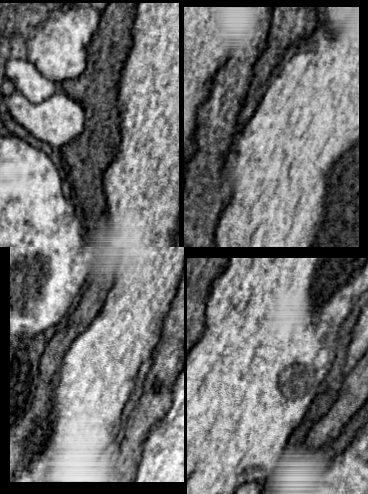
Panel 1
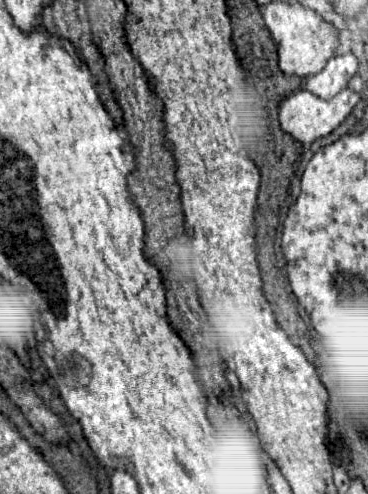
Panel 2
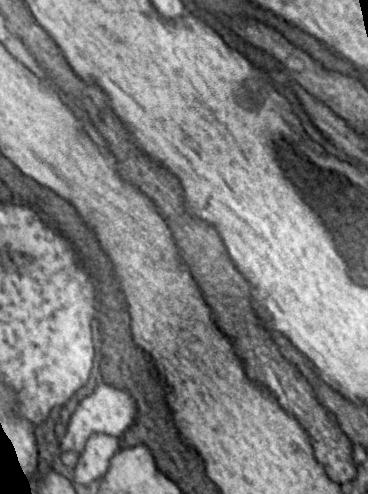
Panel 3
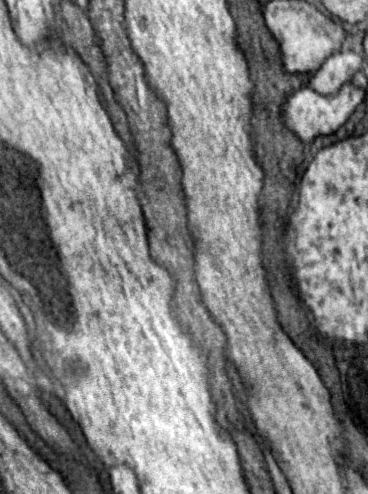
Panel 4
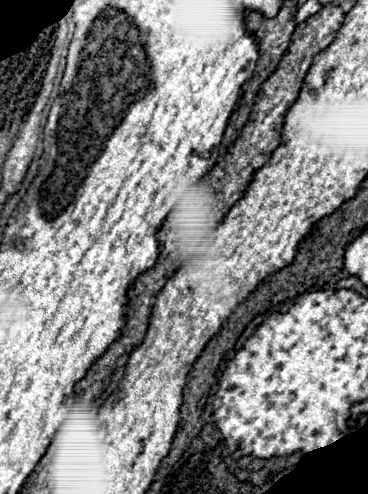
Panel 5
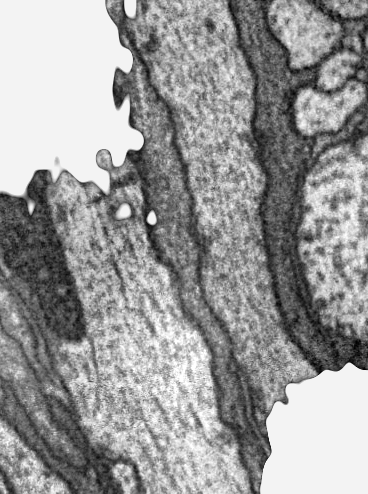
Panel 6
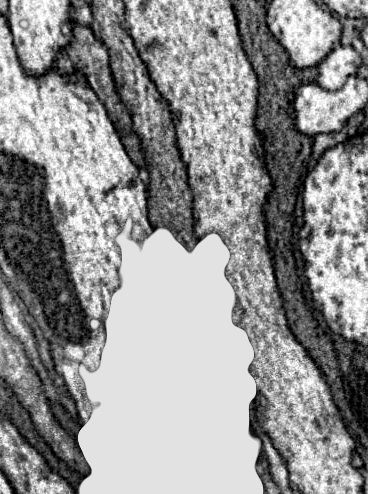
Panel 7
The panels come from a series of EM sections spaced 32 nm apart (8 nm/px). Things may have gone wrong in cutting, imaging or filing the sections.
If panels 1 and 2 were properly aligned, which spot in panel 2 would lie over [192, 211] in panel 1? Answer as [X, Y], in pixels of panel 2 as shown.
[165, 204]

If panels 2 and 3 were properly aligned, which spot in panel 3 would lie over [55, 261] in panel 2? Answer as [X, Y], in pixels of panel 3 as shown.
[302, 193]

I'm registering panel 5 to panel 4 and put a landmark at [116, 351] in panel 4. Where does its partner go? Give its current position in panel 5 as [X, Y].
[61, 263]

